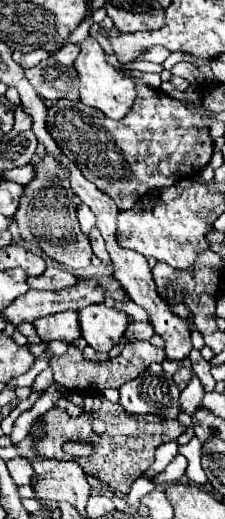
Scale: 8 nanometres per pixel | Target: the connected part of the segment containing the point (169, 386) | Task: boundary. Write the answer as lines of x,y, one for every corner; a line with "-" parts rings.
154,363
136,377
120,387
120,405
128,413
156,413
174,419
180,413
178,387
160,363

